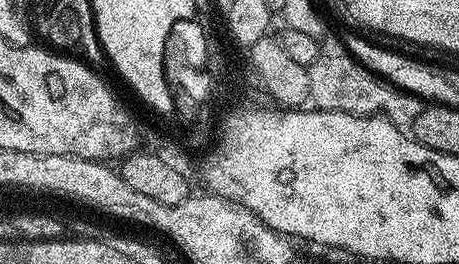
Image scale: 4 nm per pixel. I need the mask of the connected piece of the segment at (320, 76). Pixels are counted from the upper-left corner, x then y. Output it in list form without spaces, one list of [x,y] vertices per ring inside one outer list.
[[[348,53],[322,54],[309,68],[309,103],[319,111],[334,111],[362,117],[377,117],[394,123],[402,129],[412,128],[415,117],[423,113],[426,104],[411,92],[402,91],[386,82],[364,63]]]

